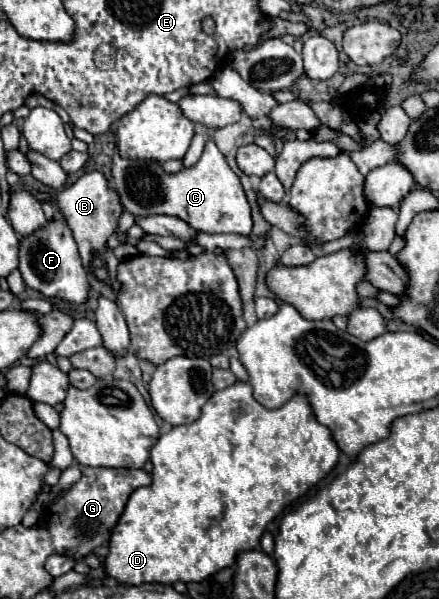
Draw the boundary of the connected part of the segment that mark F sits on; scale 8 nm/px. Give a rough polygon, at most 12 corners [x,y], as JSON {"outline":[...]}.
{"outline":[[63,217],[21,237],[19,271],[45,297],[89,293]]}

